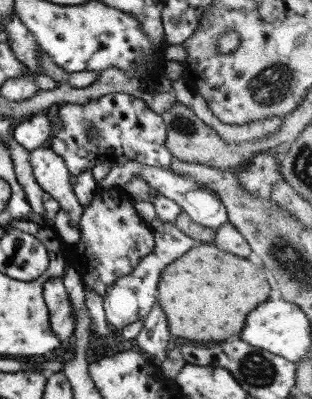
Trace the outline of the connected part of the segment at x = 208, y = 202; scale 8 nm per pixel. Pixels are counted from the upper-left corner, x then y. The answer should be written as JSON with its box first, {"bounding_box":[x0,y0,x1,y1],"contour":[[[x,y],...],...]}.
{"bounding_box":[97,161,227,230],"contour":[[[134,161],[114,164],[104,178],[97,183],[97,186],[102,189],[112,189],[113,186],[126,184],[134,176],[140,178],[140,180],[144,178],[148,187],[154,188],[158,195],[174,201],[180,207],[182,213],[186,213],[192,221],[197,222],[199,225],[215,230],[221,224],[227,222],[227,211],[213,192],[206,190],[206,187],[200,186],[198,182],[192,182],[190,178],[182,176],[182,174],[174,174],[174,170],[170,170],[169,167],[151,167]]]}

